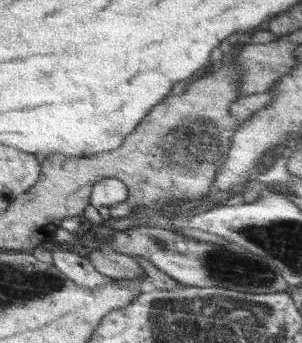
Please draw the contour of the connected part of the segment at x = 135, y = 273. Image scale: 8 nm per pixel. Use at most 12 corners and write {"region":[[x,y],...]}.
{"region":[[104,245],[88,259],[111,279],[146,277],[138,259]]}

